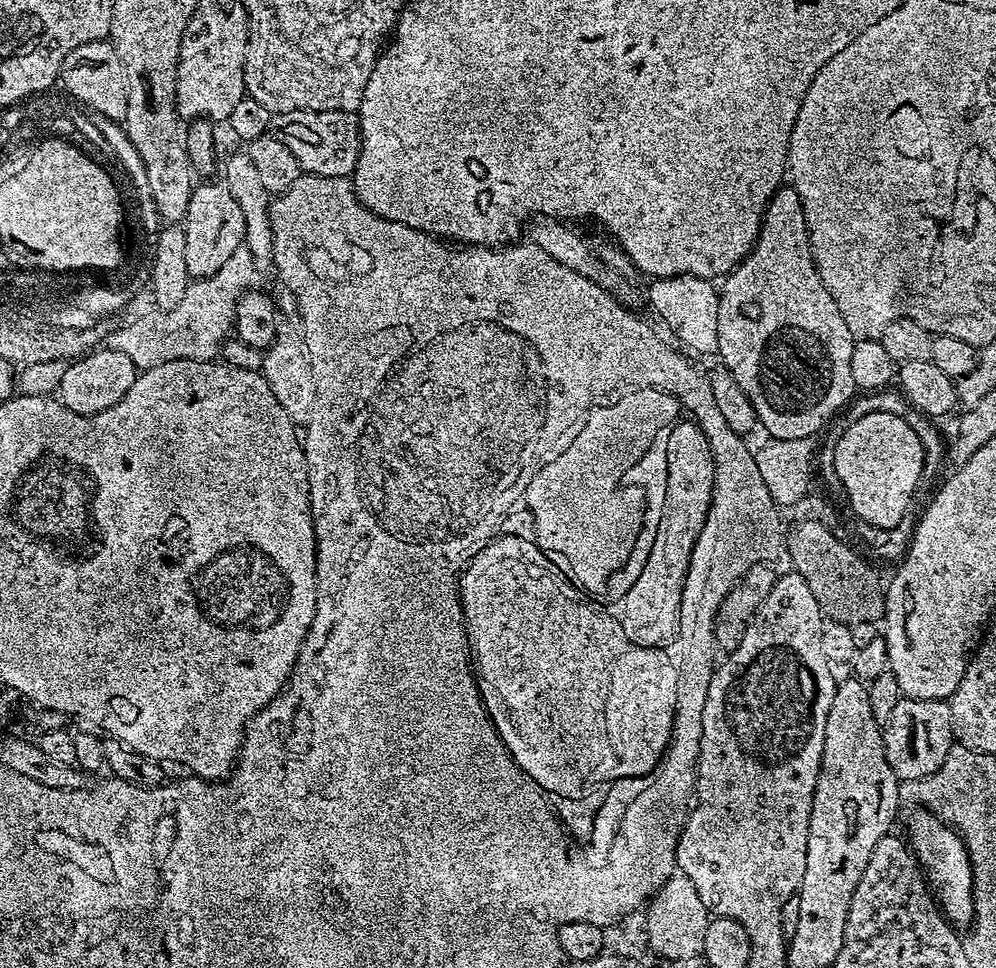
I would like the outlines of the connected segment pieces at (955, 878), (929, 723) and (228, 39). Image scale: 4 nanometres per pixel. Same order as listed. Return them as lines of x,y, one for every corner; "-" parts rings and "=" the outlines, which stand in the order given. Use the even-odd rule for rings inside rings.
916,810
908,820
906,843
912,849
912,855
920,865
920,870
924,873
928,887
944,917
957,929
967,929
976,911
972,897
972,863
968,857
968,847
964,845
960,833
945,824
933,812
=
904,696
894,702
890,718
882,721
882,735
886,762
897,778
907,782
934,774
942,762
946,762
946,754
950,754
954,743
948,700
923,700
=
236,6
233,12
197,10
192,13
182,34
176,79
176,103
183,115
185,112
189,118
197,114
228,117
234,102
246,92
243,62
246,61
247,36
248,21
243,7

